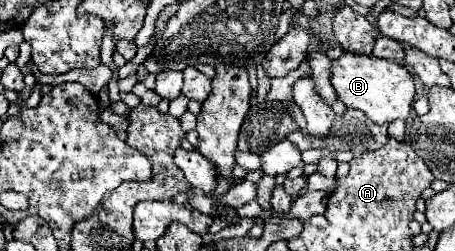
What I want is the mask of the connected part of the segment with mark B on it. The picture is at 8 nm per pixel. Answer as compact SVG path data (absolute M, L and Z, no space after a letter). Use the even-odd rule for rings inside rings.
M344 53L340 59L332 61L332 85L346 107L366 113L366 117L376 125L386 125L394 119L406 121L412 111L414 79L402 63L378 59L374 55Z

